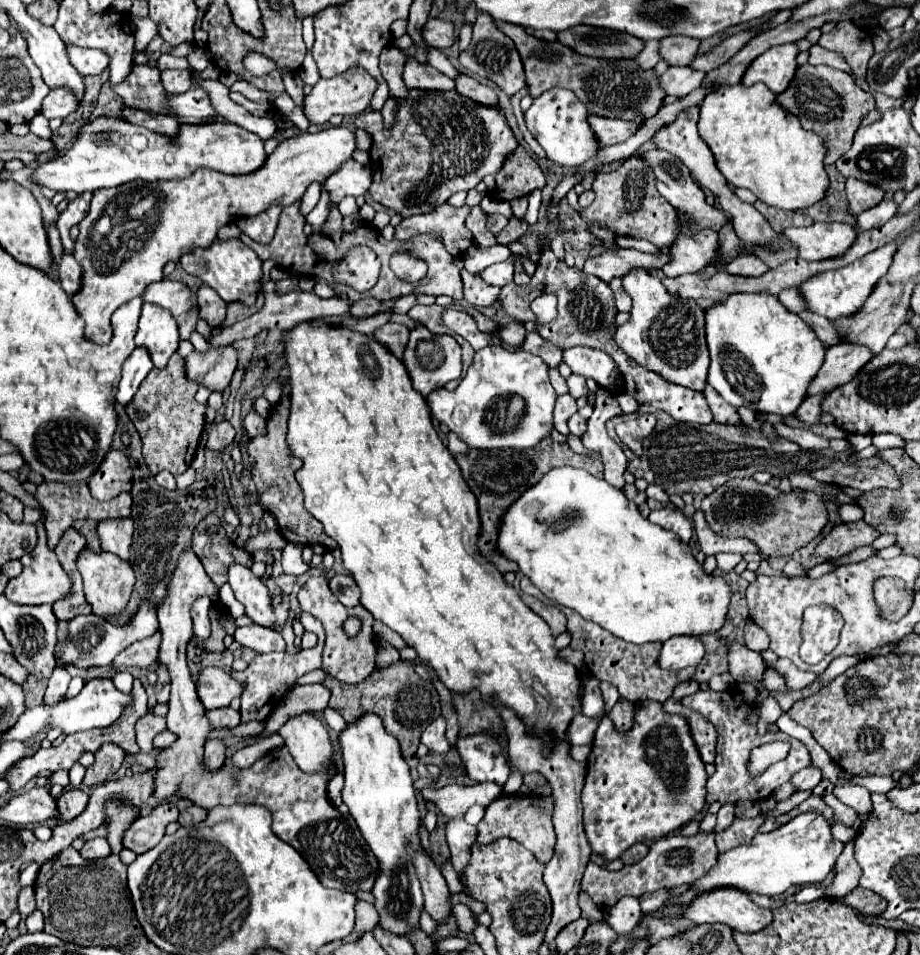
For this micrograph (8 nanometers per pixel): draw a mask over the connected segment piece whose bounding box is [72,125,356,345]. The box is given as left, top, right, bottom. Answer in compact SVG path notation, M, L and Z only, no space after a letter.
M330 127L320 133L300 133L294 139L282 141L272 155L266 157L266 165L250 175L226 175L210 169L192 173L188 179L158 181L158 183L126 183L114 189L94 191L90 213L78 223L80 235L74 241L74 259L82 267L82 283L78 293L72 295L72 303L82 319L88 319L84 337L96 345L106 345L112 339L110 315L126 301L142 295L146 285L162 279L162 269L168 261L178 261L194 247L210 247L220 227L228 225L236 217L254 217L266 207L278 203L282 207L298 201L312 181L324 181L334 173L356 149L354 131L348 127Z

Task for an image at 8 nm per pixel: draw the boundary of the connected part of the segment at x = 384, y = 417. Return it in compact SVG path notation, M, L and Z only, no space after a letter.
M304 321L290 331L282 333L282 347L284 347L284 359L288 367L288 387L290 387L290 419L288 419L288 449L292 457L302 461L302 467L296 471L296 481L300 483L304 491L304 505L306 509L324 525L326 535L330 535L344 559L344 567L354 577L356 585L362 591L362 605L374 615L374 619L388 625L392 631L402 635L402 639L418 651L418 657L426 661L442 679L442 683L450 691L466 693L470 689L478 689L482 693L482 699L488 695L498 697L498 701L510 709L516 711L518 717L526 721L532 731L544 733L546 729L552 729L554 735L566 737L564 731L570 723L570 719L580 713L580 685L578 685L578 671L570 663L564 663L558 659L558 651L554 647L554 637L550 633L550 627L544 623L542 617L538 617L528 605L522 603L520 595L514 587L510 587L500 571L480 555L476 547L476 539L480 533L480 519L478 519L478 505L474 493L468 489L466 481L460 475L460 467L456 465L454 457L448 453L444 443L440 441L432 419L430 409L426 405L426 399L412 389L412 381L408 377L408 371L404 363L390 355L382 343L378 343L372 335L358 333L348 327L336 327L326 321Z

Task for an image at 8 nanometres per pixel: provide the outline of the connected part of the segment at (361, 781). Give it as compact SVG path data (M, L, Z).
M364 713L356 721L346 723L346 729L340 731L338 741L346 777L342 799L348 805L350 815L356 819L366 843L380 861L380 877L376 879L376 885L372 889L376 897L374 907L380 915L378 925L390 933L404 935L412 929L412 925L418 925L418 917L424 905L422 889L406 851L408 841L412 843L412 847L420 847L420 815L410 767L402 757L398 739L384 731L382 719L374 713Z

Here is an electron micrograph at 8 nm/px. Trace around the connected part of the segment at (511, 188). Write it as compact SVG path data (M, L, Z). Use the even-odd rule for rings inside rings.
M518 147L508 171L500 169L496 175L484 177L484 183L492 199L512 201L532 193L534 189L544 189L544 173L538 163L522 147Z

